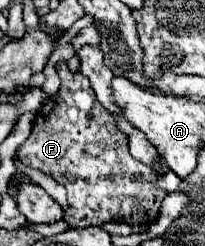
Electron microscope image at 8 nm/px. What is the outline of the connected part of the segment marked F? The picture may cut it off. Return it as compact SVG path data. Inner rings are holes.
M65 61L55 65L61 87L45 101L35 115L35 125L29 139L19 147L19 159L31 167L51 175L67 189L65 221L69 227L89 227L105 223L129 223L137 227L151 225L161 215L161 203L167 191L157 187L157 181L169 171L163 159L155 167L137 161L129 153L129 137L117 127L115 115L97 105L91 111L77 107L75 99L95 99L89 81L71 73Z

